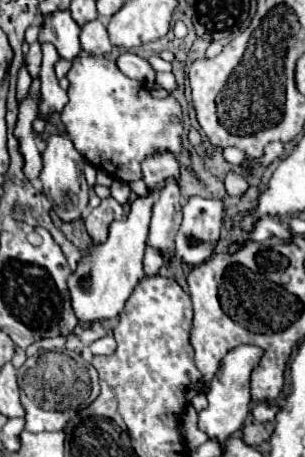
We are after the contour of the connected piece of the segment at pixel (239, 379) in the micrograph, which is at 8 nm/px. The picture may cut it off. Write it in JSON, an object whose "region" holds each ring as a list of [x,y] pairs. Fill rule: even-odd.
{"region":[[[241,345],[223,357],[221,367],[217,371],[217,381],[215,381],[215,385],[211,385],[211,389],[207,393],[209,405],[199,411],[199,421],[197,421],[197,427],[201,431],[205,431],[209,439],[217,439],[217,441],[227,439],[237,429],[241,429],[241,425],[249,413],[249,403],[251,403],[249,373],[253,371],[253,365],[257,365],[261,355],[263,355],[261,349],[257,349],[255,345]]]}

